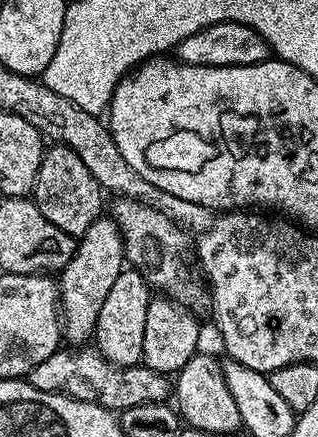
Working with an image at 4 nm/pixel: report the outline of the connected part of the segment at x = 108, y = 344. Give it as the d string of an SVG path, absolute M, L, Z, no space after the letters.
M131 266L125 267L114 286L110 286L110 294L106 294L106 302L102 302L102 311L98 313L94 344L104 359L120 368L134 368L143 361L142 342L149 301L150 289L142 274Z

